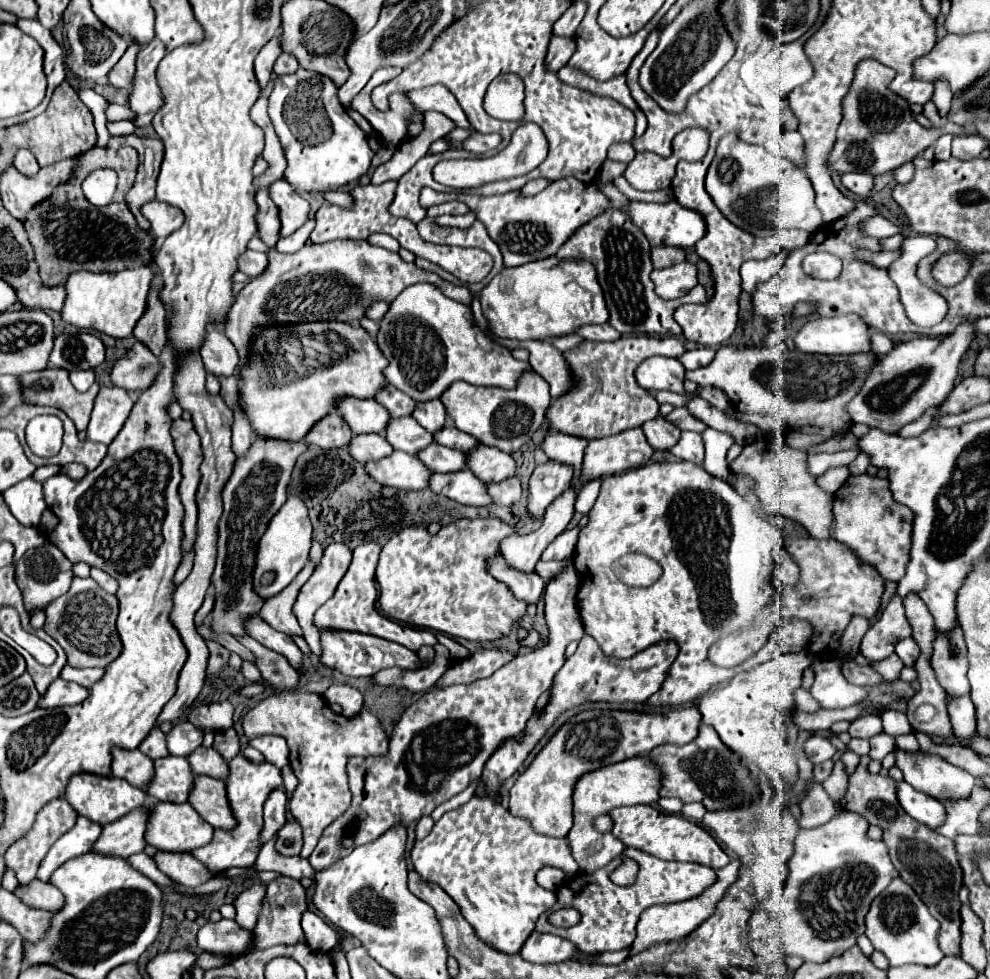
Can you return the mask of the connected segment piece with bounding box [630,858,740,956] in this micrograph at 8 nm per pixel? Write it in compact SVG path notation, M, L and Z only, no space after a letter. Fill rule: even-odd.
M734 858L734 860L730 860L724 868L718 868L718 870L716 870L718 880L716 880L716 884L710 886L704 894L700 894L700 896L684 902L664 904L664 906L660 904L660 906L654 906L654 908L646 908L646 910L642 912L642 916L640 916L636 926L636 938L633 946L630 948L630 956L634 956L634 954L638 954L638 952L642 952L655 944L684 938L698 928L706 918L714 914L716 904L722 900L722 896L726 894L726 890L736 882L736 878L738 878L738 868L740 868L740 860Z

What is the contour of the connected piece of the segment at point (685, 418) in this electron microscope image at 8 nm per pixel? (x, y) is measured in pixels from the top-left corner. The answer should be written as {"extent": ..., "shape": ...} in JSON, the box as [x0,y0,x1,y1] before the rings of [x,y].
{"extent":[666,408,708,434],"shape":[[[676,408],[676,410],[672,410],[672,412],[666,416],[666,420],[670,420],[672,424],[676,424],[680,430],[692,430],[692,432],[700,432],[700,434],[708,428],[702,420],[690,416],[690,412],[686,412],[686,408]]]}

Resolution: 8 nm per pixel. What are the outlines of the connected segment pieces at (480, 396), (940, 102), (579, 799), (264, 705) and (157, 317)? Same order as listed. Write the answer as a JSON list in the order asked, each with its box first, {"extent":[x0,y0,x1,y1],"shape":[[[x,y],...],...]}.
[{"extent":[442,372,550,454],"shape":[[[526,372],[522,384],[514,390],[494,388],[494,386],[470,386],[466,382],[454,382],[442,394],[442,404],[446,404],[448,416],[454,420],[456,428],[478,436],[482,444],[500,448],[508,454],[520,450],[524,444],[532,442],[532,436],[544,424],[546,410],[550,406],[548,382],[536,372]]]},{"extent":[932,82,952,120],"shape":[[[940,82],[940,84],[936,84],[936,90],[934,90],[934,98],[932,98],[932,102],[936,104],[940,118],[944,118],[944,120],[946,120],[948,110],[950,110],[950,102],[952,102],[950,88],[946,88],[946,84],[942,84],[942,82]]]},{"extent":[566,756,658,874],"shape":[[[640,756],[634,760],[624,760],[612,764],[610,768],[600,768],[600,772],[588,772],[578,780],[574,788],[574,826],[568,832],[566,840],[572,848],[572,856],[578,862],[580,870],[592,874],[594,870],[606,866],[614,856],[624,850],[624,844],[618,842],[614,836],[600,834],[594,826],[594,818],[608,814],[620,806],[634,806],[634,804],[654,804],[658,802],[658,768],[650,764],[648,756]]]},{"extent":[238,636,390,858],"shape":[[[242,636],[238,640],[256,654],[256,666],[262,672],[262,678],[274,688],[274,694],[264,698],[244,716],[244,734],[248,738],[256,738],[262,734],[278,734],[286,738],[290,748],[290,766],[298,778],[298,788],[290,798],[290,812],[294,820],[302,824],[304,848],[300,856],[308,858],[316,848],[322,830],[338,816],[342,816],[352,802],[344,760],[354,754],[384,756],[388,752],[390,738],[378,716],[372,714],[368,706],[362,706],[362,710],[354,718],[334,714],[320,694],[296,692],[298,674],[294,672],[294,668],[290,668],[290,664],[286,664],[284,656],[268,650],[250,636]]]},{"extent":[134,288,166,356],"shape":[[[158,288],[150,290],[150,308],[146,310],[146,316],[138,320],[134,328],[136,340],[146,344],[152,354],[158,356],[162,352],[162,344],[166,344],[166,310],[162,308],[162,302],[158,300]]]}]

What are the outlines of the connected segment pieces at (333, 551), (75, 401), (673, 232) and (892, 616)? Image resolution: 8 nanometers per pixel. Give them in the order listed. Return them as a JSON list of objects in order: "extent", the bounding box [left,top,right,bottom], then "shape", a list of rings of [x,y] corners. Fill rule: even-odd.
[{"extent":[292,544,352,654],"shape":[[[330,544],[326,550],[324,550],[324,556],[320,560],[320,564],[316,566],[314,574],[308,578],[308,582],[300,588],[298,592],[298,598],[292,606],[292,612],[296,614],[302,630],[304,630],[304,638],[312,650],[312,654],[320,654],[322,652],[322,646],[320,646],[320,630],[314,626],[314,612],[334,594],[334,588],[338,586],[338,582],[342,580],[342,576],[346,574],[348,566],[352,562],[352,550],[346,546],[346,544]]]},{"extent":[22,368,100,432],"shape":[[[46,368],[24,374],[22,388],[28,404],[56,406],[68,414],[78,432],[84,432],[88,428],[94,396],[98,394],[100,386],[94,384],[88,392],[78,392],[68,378],[68,370]]]},{"extent":[626,200,706,248],"shape":[[[630,200],[626,208],[632,222],[644,232],[648,242],[652,246],[678,246],[678,248],[692,248],[704,234],[706,234],[706,222],[698,212],[682,208],[678,202],[668,204],[654,204],[654,202],[636,202]]]},{"extent":[860,596,912,664],"shape":[[[892,596],[880,618],[864,634],[860,642],[860,654],[868,660],[868,664],[880,662],[888,658],[894,652],[896,642],[906,636],[912,636],[912,628],[906,614],[902,612],[902,598]]]}]

